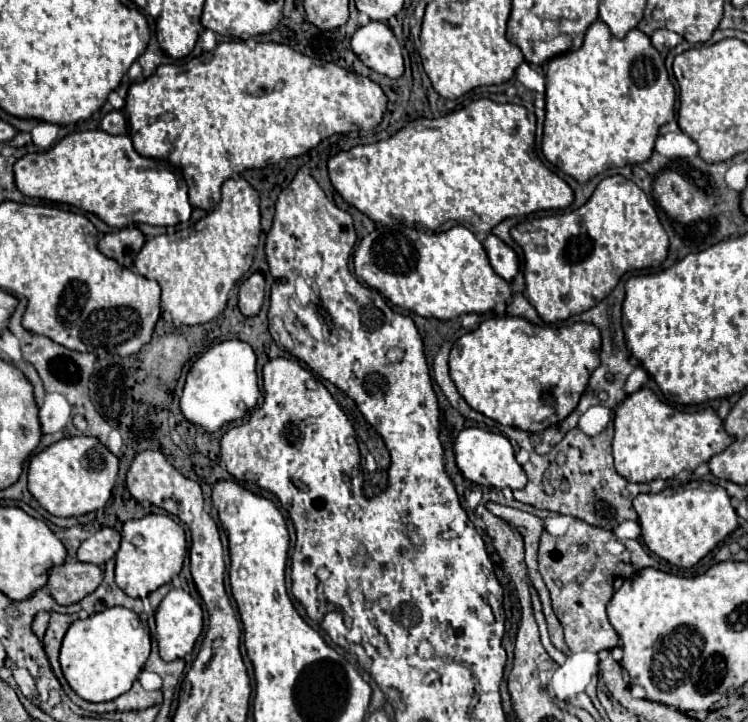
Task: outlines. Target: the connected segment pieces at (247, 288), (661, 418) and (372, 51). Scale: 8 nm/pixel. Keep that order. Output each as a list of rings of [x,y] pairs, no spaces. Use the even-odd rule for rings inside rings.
[[[260,273],[250,275],[242,285],[240,285],[240,293],[238,293],[238,307],[242,311],[242,315],[252,317],[260,311],[262,307],[262,299],[264,299],[264,277]]]
[[[640,389],[626,397],[616,409],[614,429],[616,473],[630,483],[650,483],[654,479],[670,479],[680,471],[694,471],[732,443],[714,409],[678,411],[660,401],[650,389]]]
[[[368,21],[352,35],[352,51],[364,65],[386,77],[404,73],[404,59],[392,29],[382,21]]]

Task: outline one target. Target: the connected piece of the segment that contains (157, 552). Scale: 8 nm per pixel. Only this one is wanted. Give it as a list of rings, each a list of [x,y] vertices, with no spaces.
[[[146,515],[124,523],[122,545],[115,556],[115,583],[132,599],[146,599],[152,591],[170,583],[186,557],[186,533],[168,515]]]

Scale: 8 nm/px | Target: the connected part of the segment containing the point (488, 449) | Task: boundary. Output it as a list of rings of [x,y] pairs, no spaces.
[[[464,429],[458,433],[454,441],[454,453],[456,453],[456,465],[462,471],[462,475],[482,487],[494,487],[494,489],[524,489],[526,487],[526,473],[514,459],[514,449],[510,441],[504,435],[484,431],[484,429]]]

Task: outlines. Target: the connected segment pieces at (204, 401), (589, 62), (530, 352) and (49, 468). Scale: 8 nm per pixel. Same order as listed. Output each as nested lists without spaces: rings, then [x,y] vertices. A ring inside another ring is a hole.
[[[240,339],[222,341],[210,347],[192,367],[186,377],[184,393],[180,399],[180,409],[184,417],[200,425],[204,431],[218,431],[224,423],[242,419],[248,409],[256,405],[260,397],[258,375],[256,375],[256,353],[254,349]]]
[[[604,21],[588,27],[584,45],[578,51],[558,55],[546,65],[546,121],[542,153],[578,183],[588,183],[594,175],[622,165],[638,165],[650,159],[658,129],[674,119],[674,87],[660,53],[652,47],[650,37],[632,29],[624,39],[612,37]]]
[[[500,317],[482,321],[476,331],[462,335],[450,351],[450,377],[462,399],[478,413],[528,433],[540,433],[558,425],[578,405],[588,387],[592,371],[600,365],[600,333],[590,323],[572,323],[564,327],[538,327],[522,317]]]
[[[64,437],[36,453],[28,465],[28,491],[56,517],[78,517],[102,509],[118,479],[118,457],[96,437]]]

